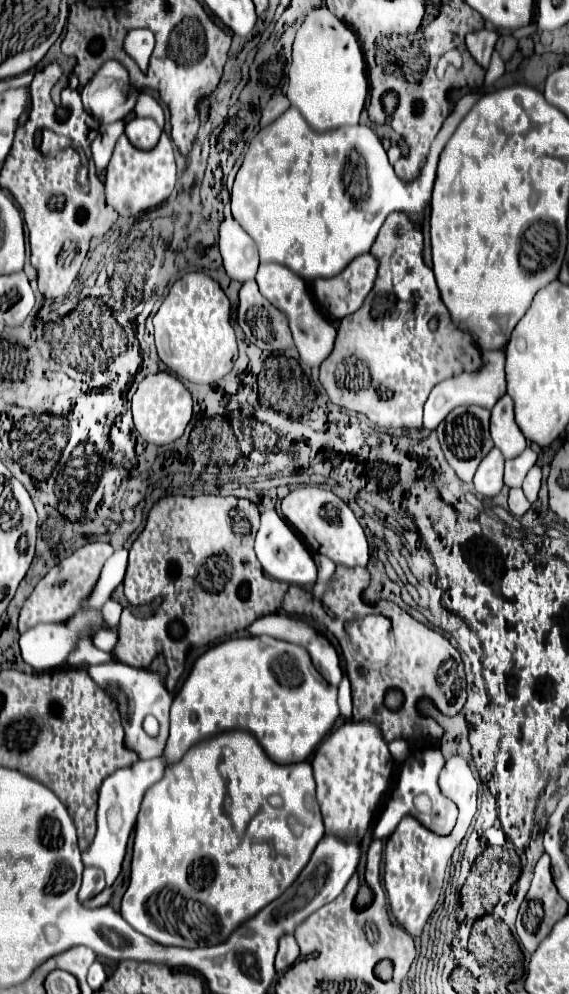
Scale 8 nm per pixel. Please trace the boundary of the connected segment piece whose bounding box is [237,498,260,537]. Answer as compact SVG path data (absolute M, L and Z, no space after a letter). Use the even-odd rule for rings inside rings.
M241 498L241 508L237 508L244 512L246 518L249 520L251 524L251 531L253 534L258 532L260 526L260 512L258 510L257 505L254 502L251 502L248 499Z

